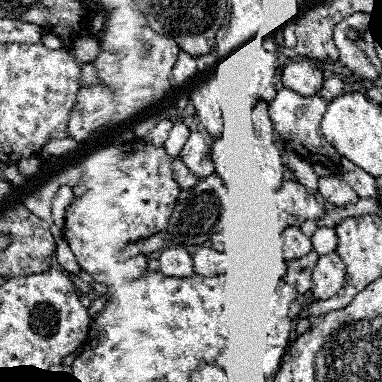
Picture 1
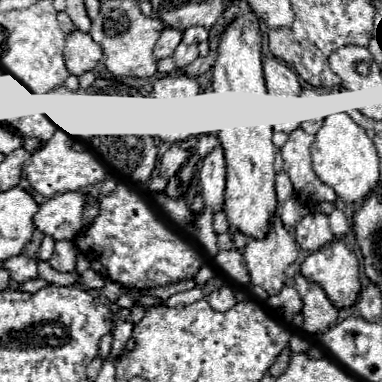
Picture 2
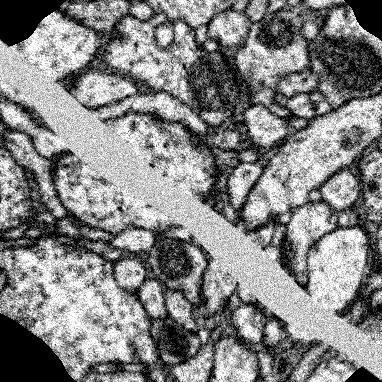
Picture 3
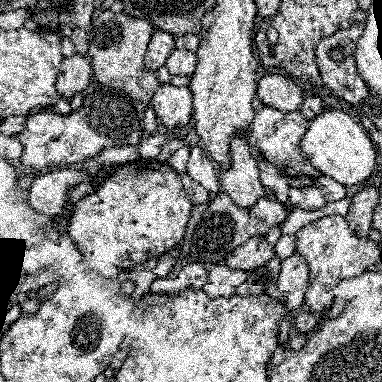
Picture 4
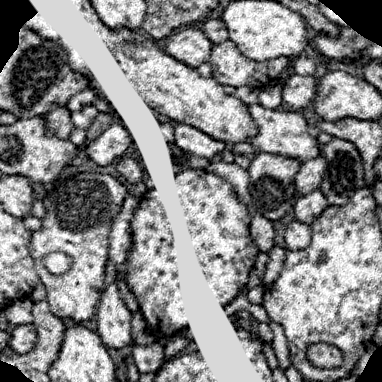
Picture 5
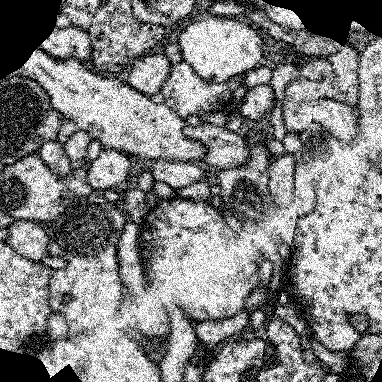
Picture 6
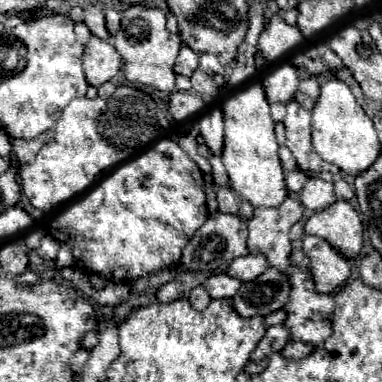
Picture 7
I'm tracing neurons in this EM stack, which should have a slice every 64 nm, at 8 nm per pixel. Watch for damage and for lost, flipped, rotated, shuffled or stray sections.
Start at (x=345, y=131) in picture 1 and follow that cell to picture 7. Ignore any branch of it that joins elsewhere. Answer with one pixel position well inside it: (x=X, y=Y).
(x=345, y=137)

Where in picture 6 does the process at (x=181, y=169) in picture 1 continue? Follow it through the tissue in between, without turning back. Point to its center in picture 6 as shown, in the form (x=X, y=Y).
(x=200, y=191)

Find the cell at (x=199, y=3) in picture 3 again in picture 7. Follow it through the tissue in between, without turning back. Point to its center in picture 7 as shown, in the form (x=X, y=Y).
(x=25, y=78)

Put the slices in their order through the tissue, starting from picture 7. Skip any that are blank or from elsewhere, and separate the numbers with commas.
7, 2, 5, 3, 6, 4, 1

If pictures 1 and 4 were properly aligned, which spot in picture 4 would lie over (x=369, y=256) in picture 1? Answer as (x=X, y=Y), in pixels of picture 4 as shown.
(x=331, y=256)

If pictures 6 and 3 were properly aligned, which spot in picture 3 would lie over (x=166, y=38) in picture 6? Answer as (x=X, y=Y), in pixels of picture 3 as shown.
(x=366, y=220)

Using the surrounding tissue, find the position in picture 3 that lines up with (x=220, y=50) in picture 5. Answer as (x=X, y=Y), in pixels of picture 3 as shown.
(x=327, y=215)

